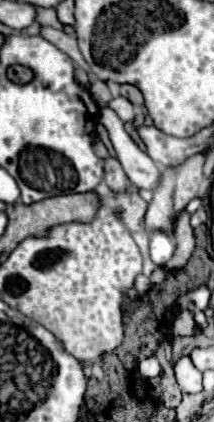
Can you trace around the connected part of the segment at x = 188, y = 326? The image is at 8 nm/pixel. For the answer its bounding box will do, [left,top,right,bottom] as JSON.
[174,312,194,336]

